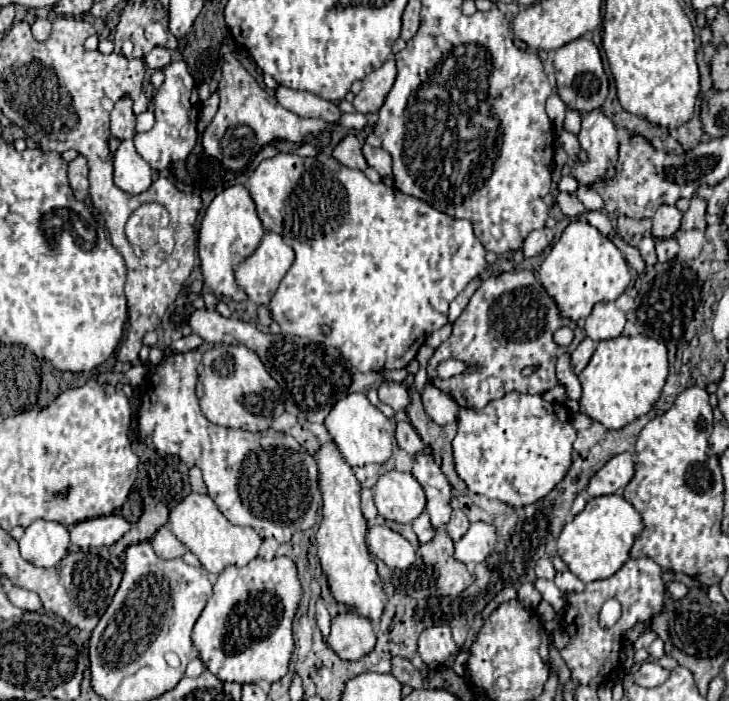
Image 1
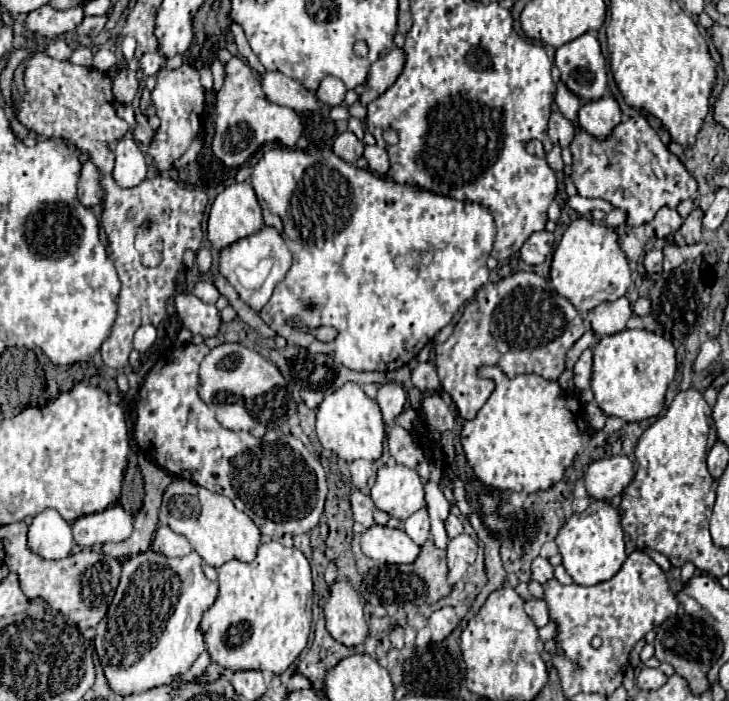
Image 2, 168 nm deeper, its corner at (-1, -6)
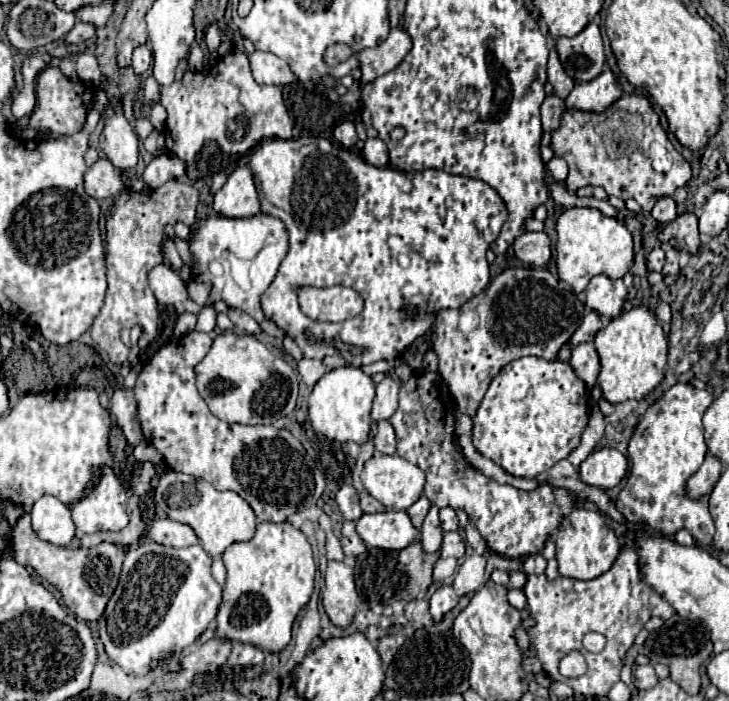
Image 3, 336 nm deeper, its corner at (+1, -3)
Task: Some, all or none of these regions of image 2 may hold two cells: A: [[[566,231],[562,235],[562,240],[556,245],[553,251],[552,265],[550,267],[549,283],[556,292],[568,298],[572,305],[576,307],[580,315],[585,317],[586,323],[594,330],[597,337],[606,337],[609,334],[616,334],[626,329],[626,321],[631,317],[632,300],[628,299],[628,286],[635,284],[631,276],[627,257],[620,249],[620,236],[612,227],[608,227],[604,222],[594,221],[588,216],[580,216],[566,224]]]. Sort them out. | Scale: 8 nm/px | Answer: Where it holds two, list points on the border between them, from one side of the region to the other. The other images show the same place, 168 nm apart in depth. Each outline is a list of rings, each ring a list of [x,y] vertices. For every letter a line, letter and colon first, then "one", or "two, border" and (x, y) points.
A: two, border (627, 295), (621, 295), (612, 300), (604, 300), (595, 305), (584, 316)

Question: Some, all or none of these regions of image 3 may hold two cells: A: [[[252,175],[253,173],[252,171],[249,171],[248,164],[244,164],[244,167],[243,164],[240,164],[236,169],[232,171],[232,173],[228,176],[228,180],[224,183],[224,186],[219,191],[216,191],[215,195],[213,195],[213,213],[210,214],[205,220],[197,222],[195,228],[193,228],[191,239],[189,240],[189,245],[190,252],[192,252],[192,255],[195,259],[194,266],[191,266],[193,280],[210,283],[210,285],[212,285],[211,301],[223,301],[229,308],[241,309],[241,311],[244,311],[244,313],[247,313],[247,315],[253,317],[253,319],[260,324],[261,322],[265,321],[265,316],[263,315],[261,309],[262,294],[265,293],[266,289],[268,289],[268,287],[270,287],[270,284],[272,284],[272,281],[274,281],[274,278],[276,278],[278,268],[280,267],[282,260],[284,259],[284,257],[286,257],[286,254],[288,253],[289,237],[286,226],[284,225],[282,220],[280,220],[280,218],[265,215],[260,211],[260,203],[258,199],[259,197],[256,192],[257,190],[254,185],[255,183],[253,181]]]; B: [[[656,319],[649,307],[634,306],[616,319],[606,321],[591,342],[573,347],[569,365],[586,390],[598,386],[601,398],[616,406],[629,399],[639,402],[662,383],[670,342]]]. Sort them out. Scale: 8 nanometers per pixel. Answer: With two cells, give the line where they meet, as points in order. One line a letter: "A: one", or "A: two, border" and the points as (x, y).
A: two, border (261, 212), (240, 218), (225, 218), (219, 214), (212, 213)
B: two, border (592, 341), (599, 360), (599, 372), (596, 378), (597, 385)

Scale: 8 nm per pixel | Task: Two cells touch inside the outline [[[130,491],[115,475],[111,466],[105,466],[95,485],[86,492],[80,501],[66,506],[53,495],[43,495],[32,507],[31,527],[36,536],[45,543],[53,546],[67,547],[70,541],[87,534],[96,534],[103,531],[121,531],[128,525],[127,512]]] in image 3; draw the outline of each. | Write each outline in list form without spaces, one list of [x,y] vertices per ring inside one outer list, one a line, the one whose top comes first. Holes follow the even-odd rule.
[[[105,466],[101,476],[95,485],[86,492],[85,497],[71,505],[72,520],[75,525],[76,537],[87,534],[96,534],[103,531],[121,531],[128,525],[129,516],[127,512],[130,491],[123,485],[120,478],[115,475],[111,466]]]
[[[43,495],[41,499],[34,503],[31,511],[29,514],[31,516],[31,527],[40,540],[53,546],[67,547],[72,545],[70,542],[72,539],[77,539],[71,506],[64,505],[53,495]]]

